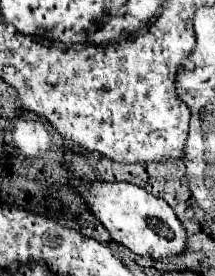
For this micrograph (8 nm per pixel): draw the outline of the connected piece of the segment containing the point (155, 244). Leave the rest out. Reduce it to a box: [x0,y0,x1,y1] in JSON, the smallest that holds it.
[72,182,188,260]

